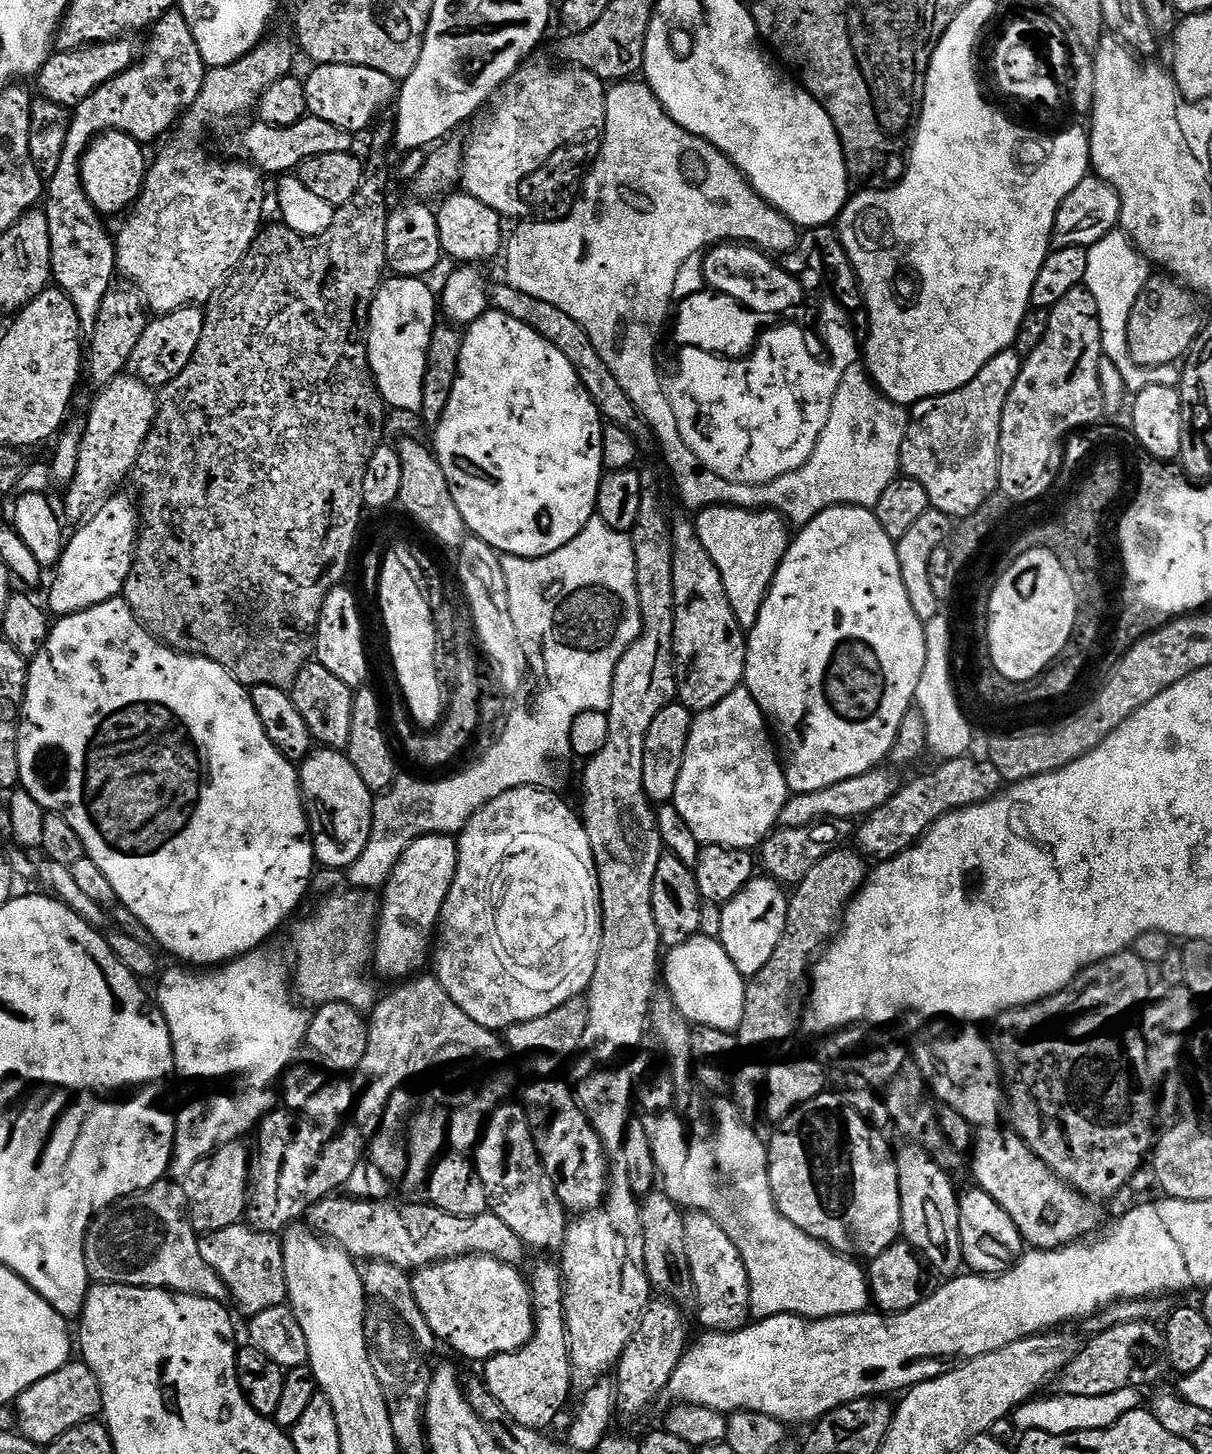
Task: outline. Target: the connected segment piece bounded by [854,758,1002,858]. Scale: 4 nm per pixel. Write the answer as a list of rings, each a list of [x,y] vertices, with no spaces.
[[[971,758],[945,759],[933,772],[928,772],[925,776],[920,776],[917,780],[912,780],[908,785],[897,787],[895,794],[888,799],[878,810],[874,810],[869,816],[863,817],[854,828],[854,848],[859,855],[865,858],[880,856],[876,858],[891,858],[899,856],[905,848],[911,848],[919,841],[920,837],[936,823],[942,816],[947,816],[949,812],[954,812],[958,808],[968,808],[971,804],[980,804],[983,800],[991,799],[1001,791],[1002,781],[998,770],[987,762],[979,764]]]

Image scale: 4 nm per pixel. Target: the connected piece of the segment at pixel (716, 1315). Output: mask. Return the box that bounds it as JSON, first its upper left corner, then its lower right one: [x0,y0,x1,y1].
[685,1211,750,1332]

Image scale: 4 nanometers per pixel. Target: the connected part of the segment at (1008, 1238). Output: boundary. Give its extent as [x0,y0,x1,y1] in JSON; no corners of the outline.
[959,1190,1022,1276]

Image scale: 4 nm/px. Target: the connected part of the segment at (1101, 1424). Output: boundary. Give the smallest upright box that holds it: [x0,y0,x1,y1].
[1010,1388,1141,1436]

